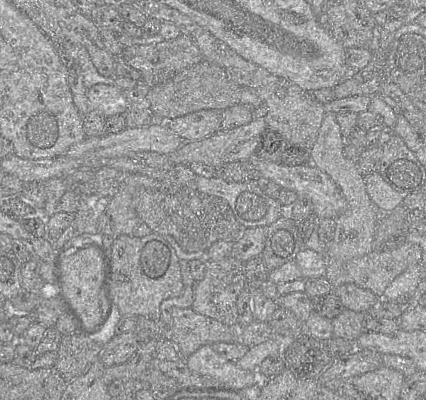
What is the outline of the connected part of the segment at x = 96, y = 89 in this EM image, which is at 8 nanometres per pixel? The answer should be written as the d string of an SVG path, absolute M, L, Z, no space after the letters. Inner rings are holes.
M95 84L87 88L86 96L89 110L99 111L105 117L125 115L129 110L123 90L116 85Z

